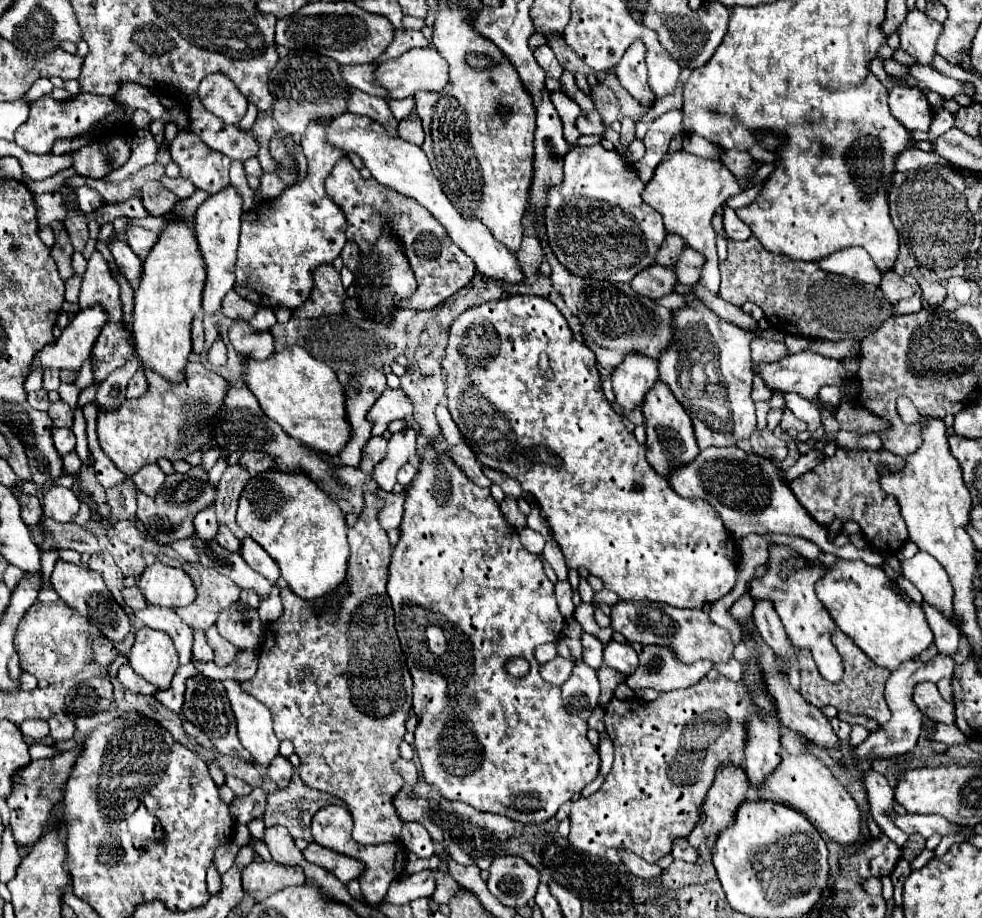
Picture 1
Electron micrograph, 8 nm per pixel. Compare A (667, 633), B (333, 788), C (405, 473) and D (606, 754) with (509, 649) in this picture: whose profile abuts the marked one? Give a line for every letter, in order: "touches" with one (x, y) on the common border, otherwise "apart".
A: apart
B: touches (396, 630)
C: touches (414, 476)
D: touches (599, 760)

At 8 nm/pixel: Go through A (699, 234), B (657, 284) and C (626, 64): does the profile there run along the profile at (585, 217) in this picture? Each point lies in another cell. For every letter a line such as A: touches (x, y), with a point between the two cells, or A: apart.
A: touches (653, 208)
B: touches (641, 270)
C: apart

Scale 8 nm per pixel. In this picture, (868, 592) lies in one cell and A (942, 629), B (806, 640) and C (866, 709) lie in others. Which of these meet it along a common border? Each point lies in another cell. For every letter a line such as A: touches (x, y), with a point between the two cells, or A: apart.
A: touches (927, 623)
B: touches (822, 602)
C: touches (863, 650)

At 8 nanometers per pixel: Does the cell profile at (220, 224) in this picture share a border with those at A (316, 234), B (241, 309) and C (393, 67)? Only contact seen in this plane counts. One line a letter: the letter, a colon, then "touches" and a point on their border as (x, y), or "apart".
A: touches (236, 250)
B: touches (221, 300)
C: apart

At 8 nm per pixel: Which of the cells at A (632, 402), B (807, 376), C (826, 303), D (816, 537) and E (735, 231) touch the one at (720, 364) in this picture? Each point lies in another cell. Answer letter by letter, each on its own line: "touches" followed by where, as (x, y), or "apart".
A: touches (658, 369)
B: touches (751, 370)
C: touches (778, 330)
D: touches (718, 447)
E: apart

